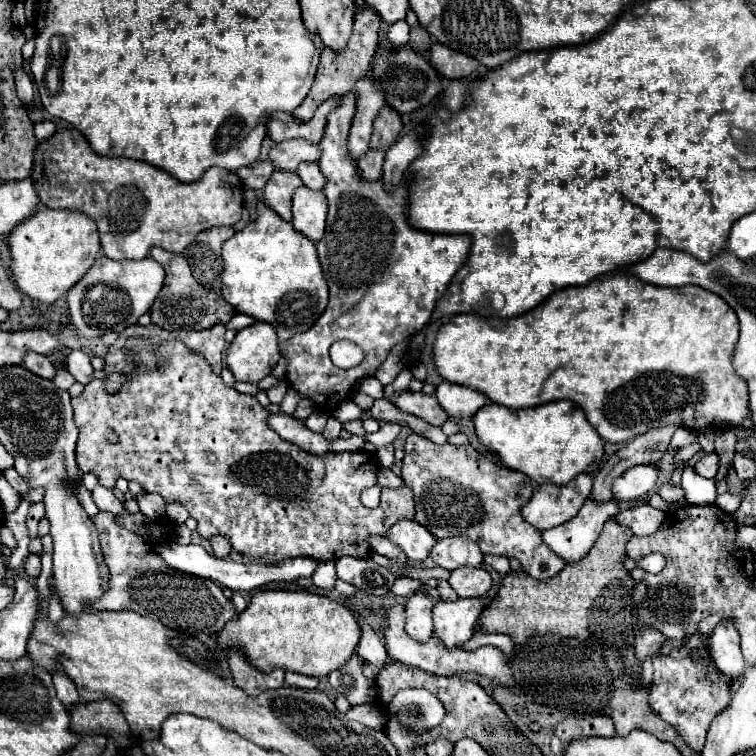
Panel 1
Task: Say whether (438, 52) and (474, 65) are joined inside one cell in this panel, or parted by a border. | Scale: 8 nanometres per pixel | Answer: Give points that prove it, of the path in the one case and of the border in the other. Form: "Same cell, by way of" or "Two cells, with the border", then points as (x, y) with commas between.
Same cell, by way of (456, 61)

